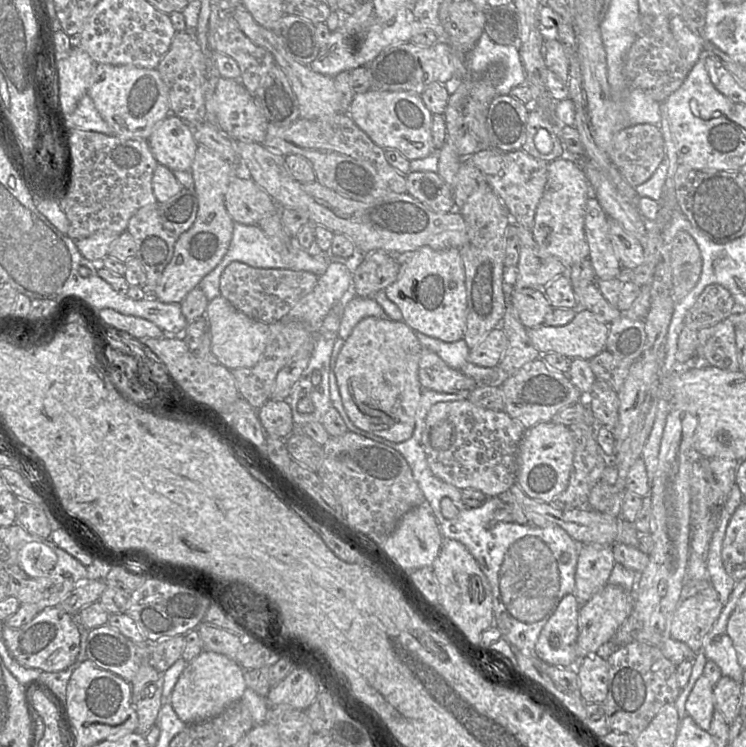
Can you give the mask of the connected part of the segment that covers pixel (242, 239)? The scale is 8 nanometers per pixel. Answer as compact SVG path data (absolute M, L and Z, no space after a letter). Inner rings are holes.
M234 223L232 238L227 252L221 259L220 263L198 284L209 302L220 295L219 282L221 274L232 262L241 262L254 268L303 270L312 272L318 276L323 274L329 264L332 263L329 261L326 254L311 256L304 249L299 249L291 245L286 245L285 249L280 249L278 251L273 248L271 240L257 225Z

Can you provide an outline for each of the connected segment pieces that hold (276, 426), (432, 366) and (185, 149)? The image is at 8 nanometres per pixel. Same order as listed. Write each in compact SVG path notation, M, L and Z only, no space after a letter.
M268 400L257 409L257 416L269 437L287 439L294 432L292 411L285 401Z
M422 347L418 377L423 389L453 393L472 391L479 384L460 370L449 367L435 352Z
M169 114L146 141L159 165L190 172L198 143L193 130L179 117Z

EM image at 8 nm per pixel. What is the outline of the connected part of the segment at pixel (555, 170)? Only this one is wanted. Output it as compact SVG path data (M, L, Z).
M558 158L547 163L547 170L547 183L537 206L531 231L535 242L544 252L559 258L567 267L571 267L589 256L584 219L586 202L592 195L591 187L577 161Z

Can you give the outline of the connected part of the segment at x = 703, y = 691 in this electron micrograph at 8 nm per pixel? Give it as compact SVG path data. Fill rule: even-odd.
M704 674L695 682L686 702L686 714L703 730L710 728L715 709L714 685Z

